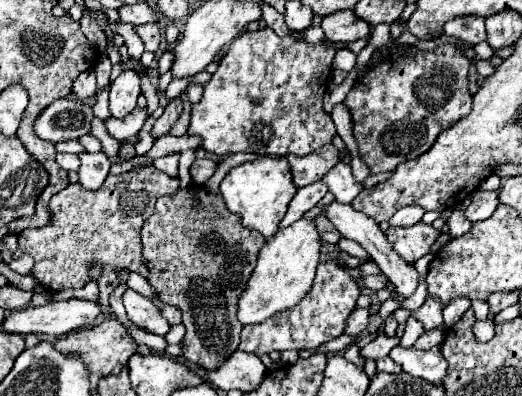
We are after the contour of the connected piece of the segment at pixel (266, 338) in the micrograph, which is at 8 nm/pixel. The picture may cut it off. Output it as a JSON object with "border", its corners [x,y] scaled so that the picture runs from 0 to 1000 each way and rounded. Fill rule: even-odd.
{"border":[[[621,662],[609,672],[605,702],[590,742],[559,788],[544,788],[544,798],[525,798],[521,808],[510,808],[506,818],[490,823],[467,823],[464,828],[464,859],[456,884],[483,889],[490,899],[506,899],[517,889],[548,889],[548,884],[598,884],[636,854],[648,854],[659,838],[663,803],[682,773],[682,758],[690,747],[686,717],[674,707],[667,682],[644,662]]]}

